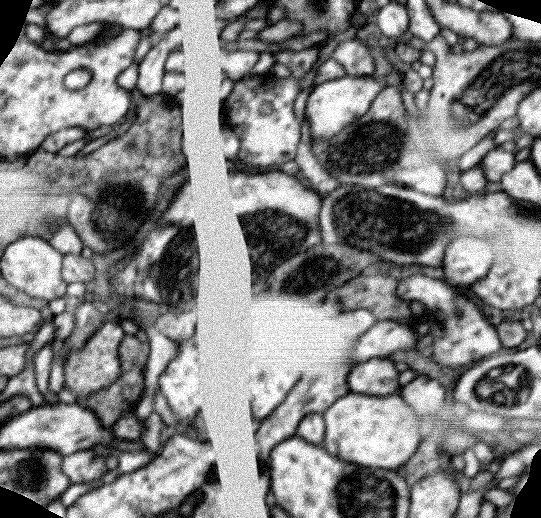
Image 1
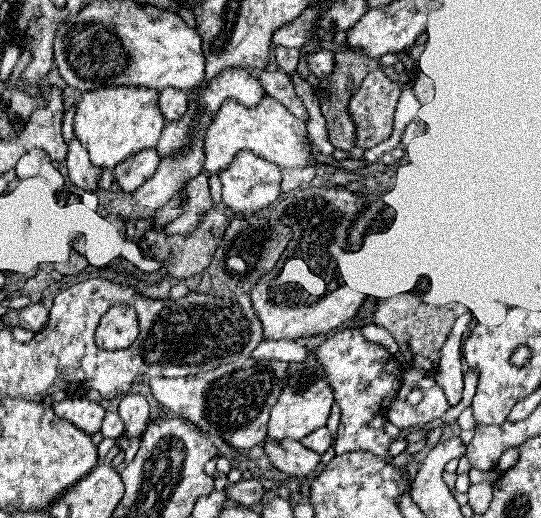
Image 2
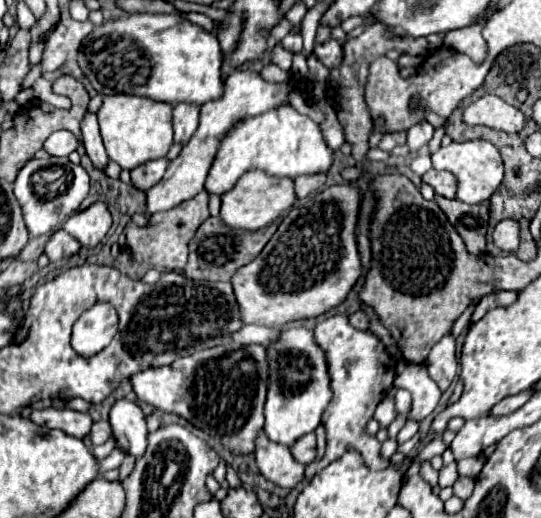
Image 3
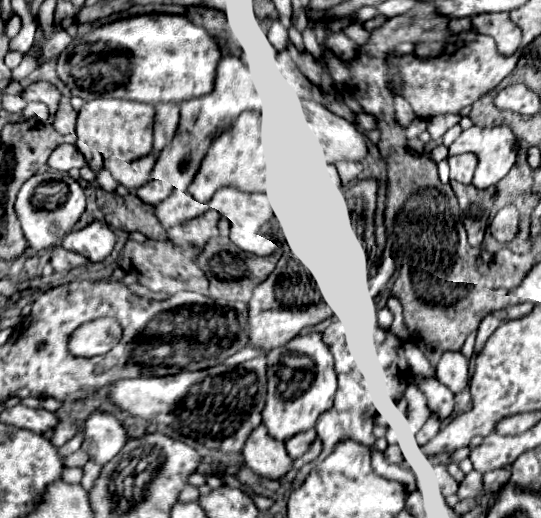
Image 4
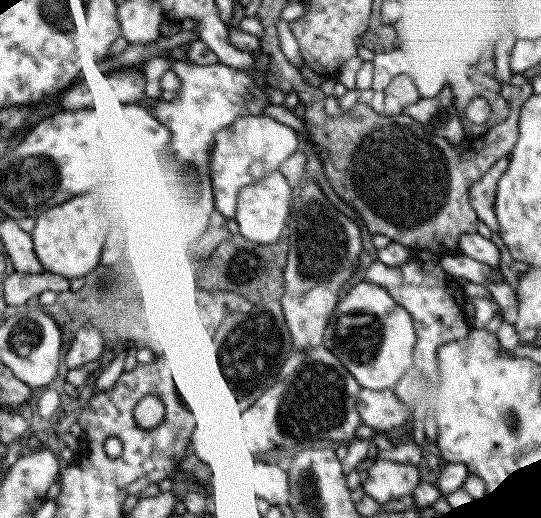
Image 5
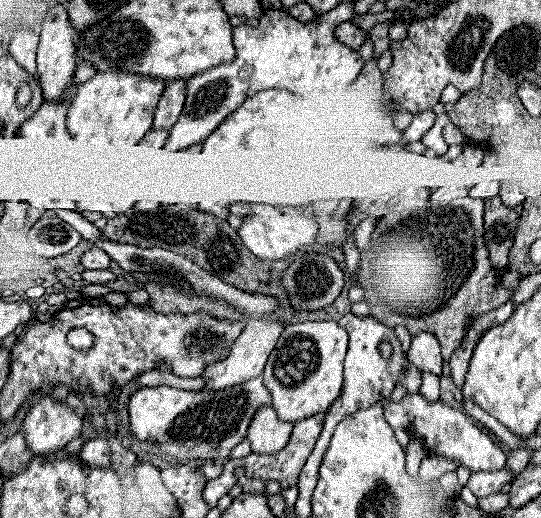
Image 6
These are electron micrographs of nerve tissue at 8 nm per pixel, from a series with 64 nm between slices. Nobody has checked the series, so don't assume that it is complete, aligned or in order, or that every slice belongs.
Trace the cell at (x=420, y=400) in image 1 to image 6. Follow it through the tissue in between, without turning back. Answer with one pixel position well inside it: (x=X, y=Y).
(x=57, y=57)

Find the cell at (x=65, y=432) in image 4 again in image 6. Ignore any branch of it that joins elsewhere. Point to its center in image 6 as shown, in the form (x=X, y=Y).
(x=97, y=454)

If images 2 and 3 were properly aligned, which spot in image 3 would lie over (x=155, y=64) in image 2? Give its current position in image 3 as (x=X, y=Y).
(x=173, y=75)

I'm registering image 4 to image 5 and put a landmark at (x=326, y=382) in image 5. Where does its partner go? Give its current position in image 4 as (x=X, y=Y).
(x=237, y=393)

